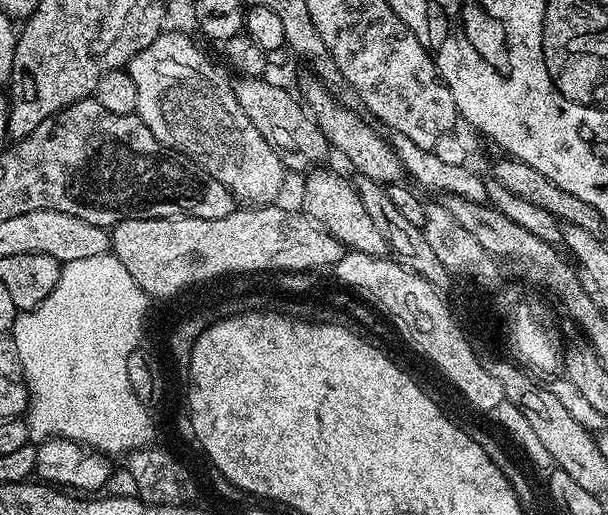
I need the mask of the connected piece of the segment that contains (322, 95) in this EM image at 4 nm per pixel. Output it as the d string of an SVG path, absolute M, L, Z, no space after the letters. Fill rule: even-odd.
M312 80L302 83L302 94L300 93L300 96L303 98L304 104L307 106L313 120L323 131L325 138L329 140L330 146L336 152L338 149L354 165L354 170L357 173L367 175L367 179L375 179L382 183L400 182L403 177L403 166L392 144L386 138L384 141L359 114L352 113L345 105L340 105L329 94L332 92L320 80Z

